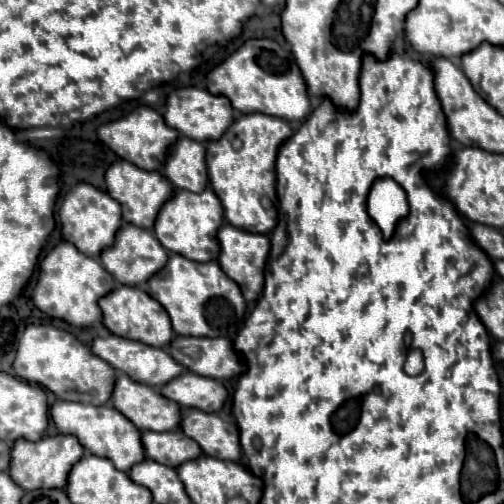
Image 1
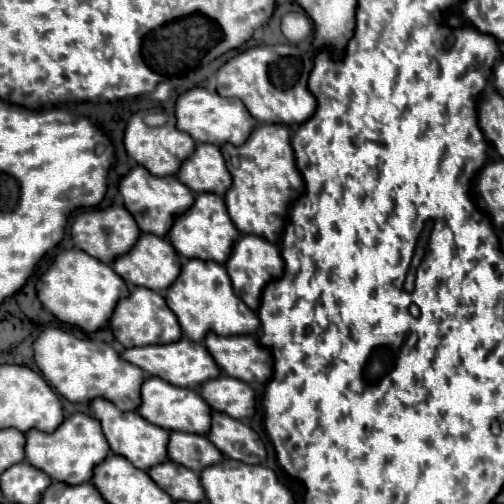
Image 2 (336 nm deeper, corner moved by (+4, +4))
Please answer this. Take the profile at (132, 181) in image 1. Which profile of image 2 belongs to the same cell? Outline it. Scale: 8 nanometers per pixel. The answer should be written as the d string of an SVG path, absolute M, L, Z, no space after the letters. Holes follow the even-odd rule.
M143 166L133 168L119 184L119 192L123 196L123 202L127 210L133 214L135 222L139 224L141 232L151 232L155 236L167 236L171 230L171 224L177 216L187 212L191 204L195 202L195 194L179 182L177 176L153 176Z

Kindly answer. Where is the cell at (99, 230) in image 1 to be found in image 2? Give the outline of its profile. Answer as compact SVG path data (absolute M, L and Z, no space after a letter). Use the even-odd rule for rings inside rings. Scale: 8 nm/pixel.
M111 206L107 210L87 210L79 214L71 226L71 236L75 246L105 264L113 264L115 258L127 254L133 248L139 234L141 234L139 226L123 206Z

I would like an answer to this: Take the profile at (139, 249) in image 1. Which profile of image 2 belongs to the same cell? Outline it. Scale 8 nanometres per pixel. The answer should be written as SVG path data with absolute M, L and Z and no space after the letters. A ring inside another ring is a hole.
M141 234L135 248L131 248L131 252L119 256L115 262L113 262L113 270L123 276L123 280L129 284L135 284L135 286L145 286L145 288L151 288L155 292L161 292L161 290L167 290L175 278L179 276L179 270L181 270L181 256L175 252L173 244L169 240L163 240L155 234Z

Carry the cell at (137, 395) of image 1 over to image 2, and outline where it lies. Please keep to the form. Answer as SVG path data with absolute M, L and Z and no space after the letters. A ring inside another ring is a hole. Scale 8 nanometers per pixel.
M151 376L145 380L145 384L141 388L141 398L143 398L143 404L137 412L155 426L161 426L169 432L179 430L179 432L191 432L191 434L207 434L211 430L211 412L213 410L201 398L201 394L191 388L179 388L161 378Z

